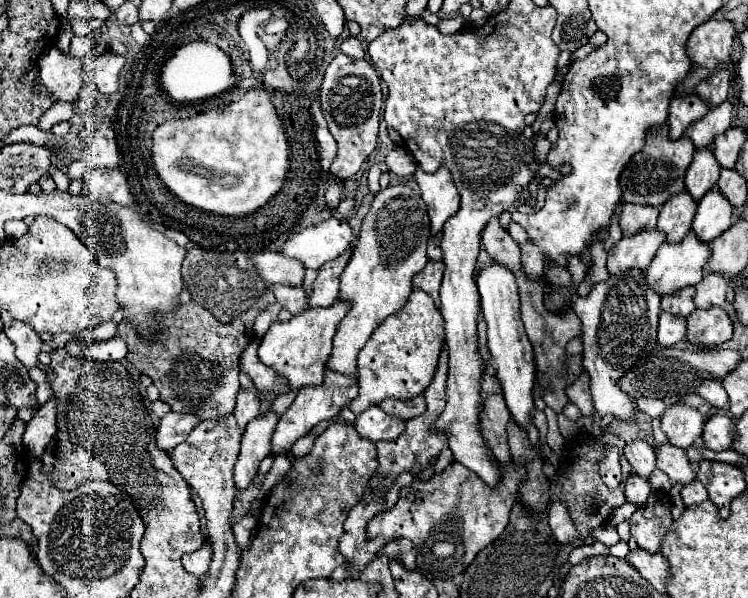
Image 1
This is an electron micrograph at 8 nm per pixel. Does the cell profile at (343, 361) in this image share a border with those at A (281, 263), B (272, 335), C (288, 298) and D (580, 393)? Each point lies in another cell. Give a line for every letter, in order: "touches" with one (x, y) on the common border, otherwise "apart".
A: apart
B: touches (336, 329)
C: apart
D: apart

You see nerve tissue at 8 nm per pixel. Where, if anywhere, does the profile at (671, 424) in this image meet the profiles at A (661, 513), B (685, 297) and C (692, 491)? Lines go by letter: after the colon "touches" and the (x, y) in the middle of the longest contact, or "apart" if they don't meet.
A: apart
B: apart
C: apart

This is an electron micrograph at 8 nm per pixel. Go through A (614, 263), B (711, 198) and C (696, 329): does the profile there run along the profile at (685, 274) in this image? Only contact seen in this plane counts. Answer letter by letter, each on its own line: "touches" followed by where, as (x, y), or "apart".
A: touches (654, 256)
B: touches (698, 238)
C: apart

